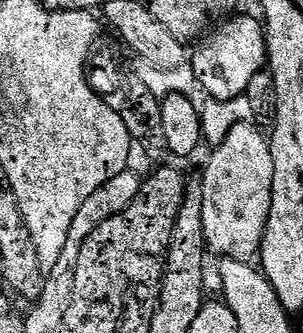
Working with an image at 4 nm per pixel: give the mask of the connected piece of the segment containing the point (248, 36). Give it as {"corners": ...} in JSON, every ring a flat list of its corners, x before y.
{"corners":[[231,16,218,23,209,33,206,33,199,41,194,54,192,51,189,65,194,70,194,76,200,89,205,90,209,98,229,100,241,98,253,76,262,73,266,67,268,58,266,56,265,31,262,21,251,16]]}

